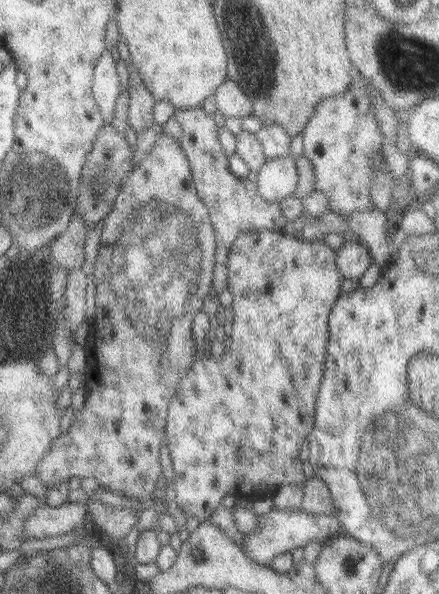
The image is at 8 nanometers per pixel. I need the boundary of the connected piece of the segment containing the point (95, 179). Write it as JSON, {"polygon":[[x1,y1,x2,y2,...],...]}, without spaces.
{"polygon":[[108,124,96,134,92,141,91,150,85,156,79,180,79,189,73,214,80,216,86,230,91,230,101,219,110,212,110,205,114,204,115,194,124,176,132,169,132,152,130,152,126,138,116,133]]}

